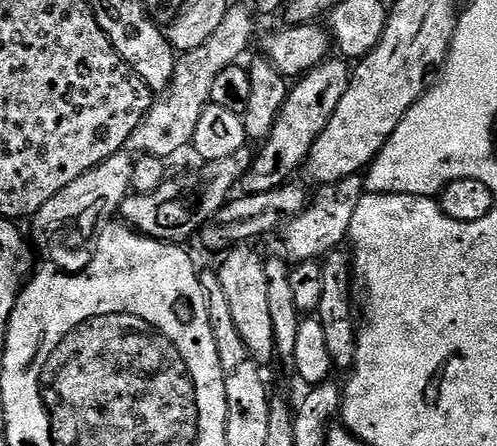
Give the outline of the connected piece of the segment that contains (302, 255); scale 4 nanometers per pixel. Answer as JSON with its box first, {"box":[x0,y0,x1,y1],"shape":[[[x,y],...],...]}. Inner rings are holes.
{"box":[284,176,364,262],"shape":[[[361,176],[340,179],[331,185],[321,186],[317,192],[315,197],[313,194],[306,209],[285,226],[286,251],[284,253],[291,262],[318,261],[333,249],[339,248],[349,238],[352,215],[356,215],[356,207],[364,196],[364,181]]]}

